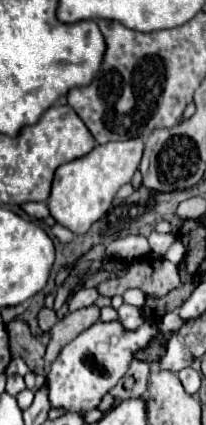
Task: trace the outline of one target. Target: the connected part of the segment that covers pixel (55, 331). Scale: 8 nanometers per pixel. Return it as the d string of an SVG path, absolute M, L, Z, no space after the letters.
M91 305L91 307L83 307L77 309L69 315L65 315L59 323L53 325L53 329L49 331L49 343L47 343L47 353L45 353L45 365L51 365L55 361L55 357L59 355L59 351L73 341L81 331L85 331L87 327L91 327L93 323L99 321L99 307Z

